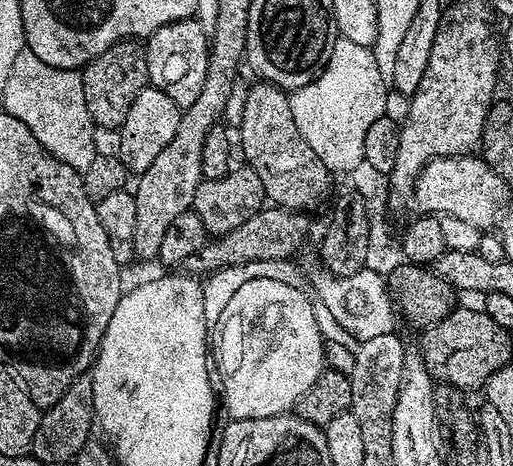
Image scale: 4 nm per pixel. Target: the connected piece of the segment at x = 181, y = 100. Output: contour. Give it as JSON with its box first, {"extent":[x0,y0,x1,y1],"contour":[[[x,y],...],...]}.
{"extent":[144,18,210,109],"contour":[[[197,18],[172,21],[156,29],[145,40],[144,50],[148,61],[149,86],[160,89],[160,93],[167,97],[172,97],[172,101],[176,101],[176,105],[183,109],[192,105],[196,97],[200,97],[200,89],[204,89],[208,73],[210,40],[207,28]]]}

